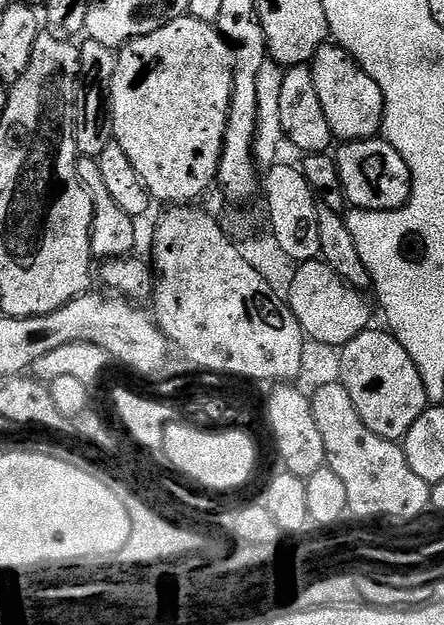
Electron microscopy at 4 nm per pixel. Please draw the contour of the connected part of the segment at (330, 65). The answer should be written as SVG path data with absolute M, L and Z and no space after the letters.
M336 42L329 43L317 45L309 67L316 94L320 94L320 106L324 106L324 115L328 118L328 126L332 126L332 134L342 142L375 139L382 132L382 115L384 114L384 98L380 86L359 68L342 47Z

